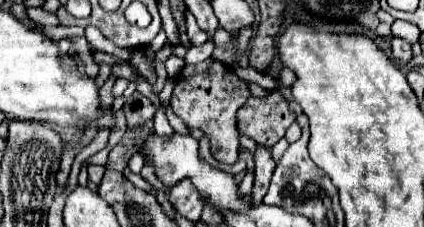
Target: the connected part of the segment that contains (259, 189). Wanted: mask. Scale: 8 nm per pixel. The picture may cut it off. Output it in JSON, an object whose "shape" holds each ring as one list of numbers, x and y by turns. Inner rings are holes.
{"shape":[[258,146,258,148,256,148,254,162,256,162,256,178,254,178,252,202,258,204,258,202,262,202,264,194,266,194,266,190,268,190,268,184,270,184,272,172,274,172,274,168,276,168,276,162,272,160,270,150,266,150,264,146]]}

